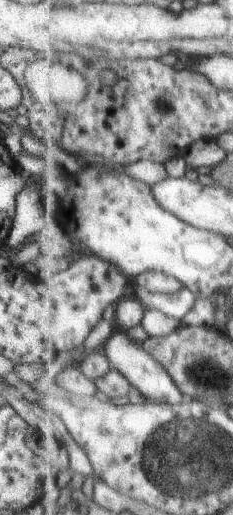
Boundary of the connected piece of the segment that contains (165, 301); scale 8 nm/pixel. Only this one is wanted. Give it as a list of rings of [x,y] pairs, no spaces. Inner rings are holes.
[[[135,281],[129,294],[133,294],[147,309],[160,310],[178,321],[181,321],[196,306],[198,300],[198,296],[185,287],[174,294],[154,293],[142,288]]]

